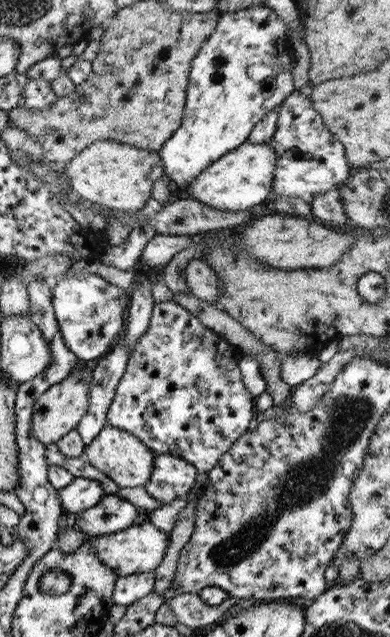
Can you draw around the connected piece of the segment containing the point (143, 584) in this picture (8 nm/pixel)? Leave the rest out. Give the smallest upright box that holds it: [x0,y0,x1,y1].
[112,571,155,606]

